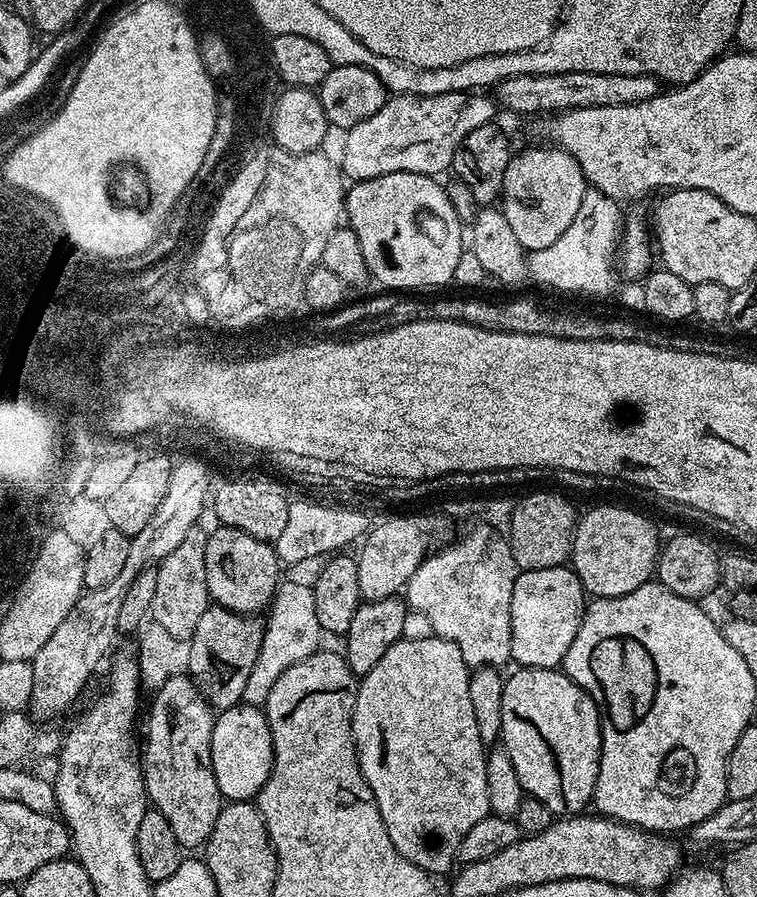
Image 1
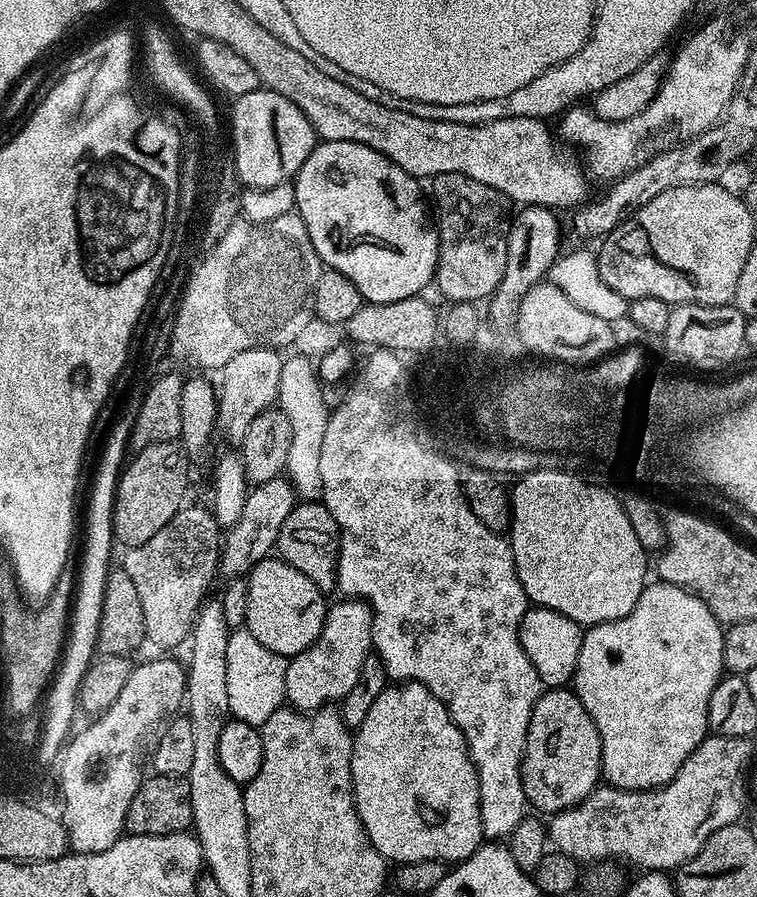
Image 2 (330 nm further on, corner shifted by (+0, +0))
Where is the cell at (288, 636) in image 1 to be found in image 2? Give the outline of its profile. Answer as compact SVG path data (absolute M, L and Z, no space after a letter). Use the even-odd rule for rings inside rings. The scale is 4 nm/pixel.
M236 630L226 642L226 694L230 698L229 713L235 719L255 724L264 724L274 710L285 703L284 687L286 686L285 657L274 654L274 650L266 650L254 634L247 630Z

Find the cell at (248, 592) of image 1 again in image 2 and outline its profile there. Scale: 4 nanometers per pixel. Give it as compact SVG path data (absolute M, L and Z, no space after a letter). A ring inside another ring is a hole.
M261 558L255 561L247 573L248 597L244 624L247 632L254 634L254 638L258 638L262 646L266 646L266 650L274 650L274 654L291 658L299 652L305 652L318 638L324 625L326 596L318 590L318 586L314 586L314 582L310 582L310 578L306 578L306 574L302 574L302 570L296 570L294 566L279 558L268 559L272 558Z

